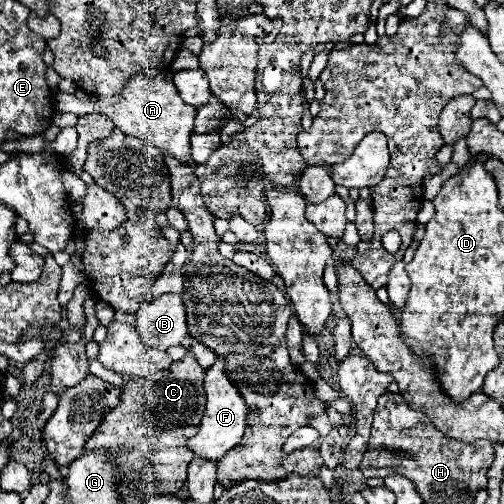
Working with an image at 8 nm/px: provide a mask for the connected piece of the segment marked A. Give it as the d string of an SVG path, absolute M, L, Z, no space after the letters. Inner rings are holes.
M133 74L119 96L115 98L103 98L103 96L91 96L91 100L87 102L80 101L73 94L59 92L55 96L56 109L59 112L71 112L77 116L83 116L83 108L89 108L91 112L99 112L105 114L113 120L113 124L131 136L143 138L147 140L151 146L161 148L167 154L173 154L175 158L179 158L181 162L189 162L191 160L191 152L189 152L189 136L193 132L193 120L197 110L193 106L187 106L175 84L173 84L173 74L159 74L155 78L147 78L145 74Z

